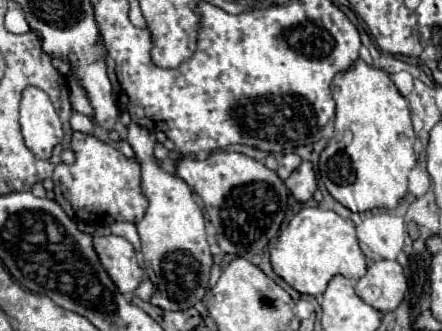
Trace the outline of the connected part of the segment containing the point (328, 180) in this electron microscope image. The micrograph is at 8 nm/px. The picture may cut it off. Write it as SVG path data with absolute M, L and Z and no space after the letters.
M357 59L331 81L337 103L335 135L321 153L319 173L327 191L353 213L369 209L393 209L407 193L407 175L417 165L413 151L415 133L405 97L393 85L389 73Z

